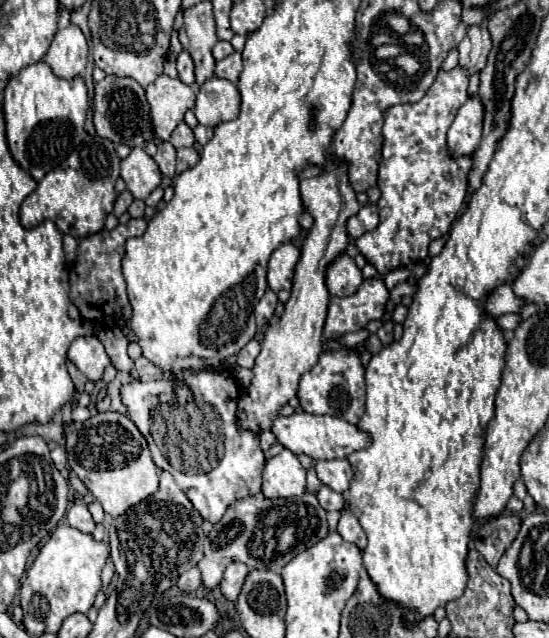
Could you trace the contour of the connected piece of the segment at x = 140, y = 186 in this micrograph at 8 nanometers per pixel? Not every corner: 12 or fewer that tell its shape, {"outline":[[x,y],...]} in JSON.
{"outline":[[143,148],[121,160],[133,198],[145,200],[161,184],[157,162]]}

